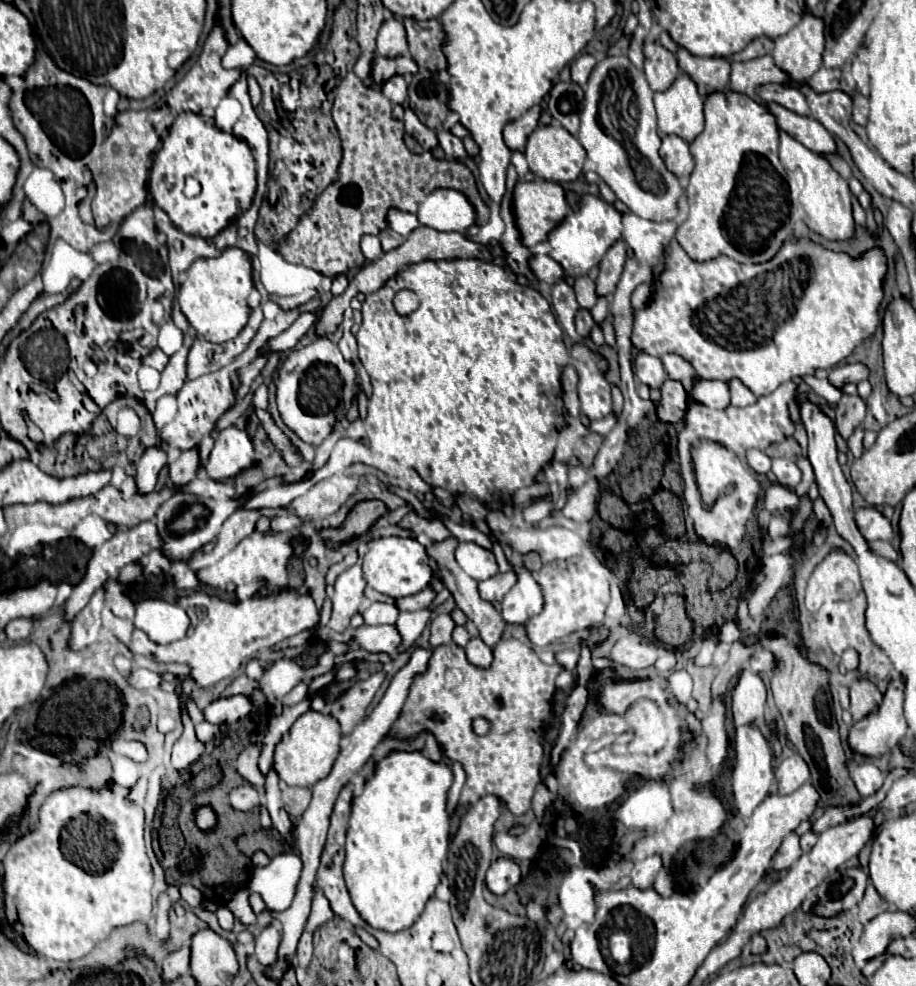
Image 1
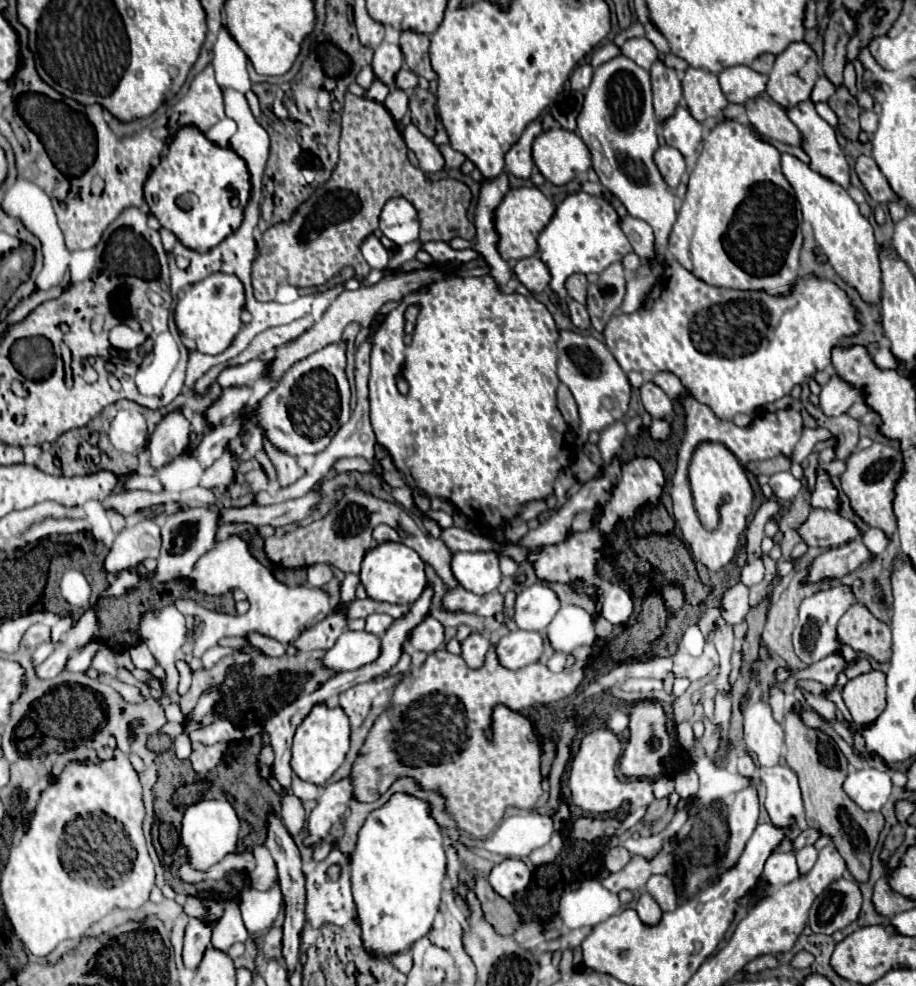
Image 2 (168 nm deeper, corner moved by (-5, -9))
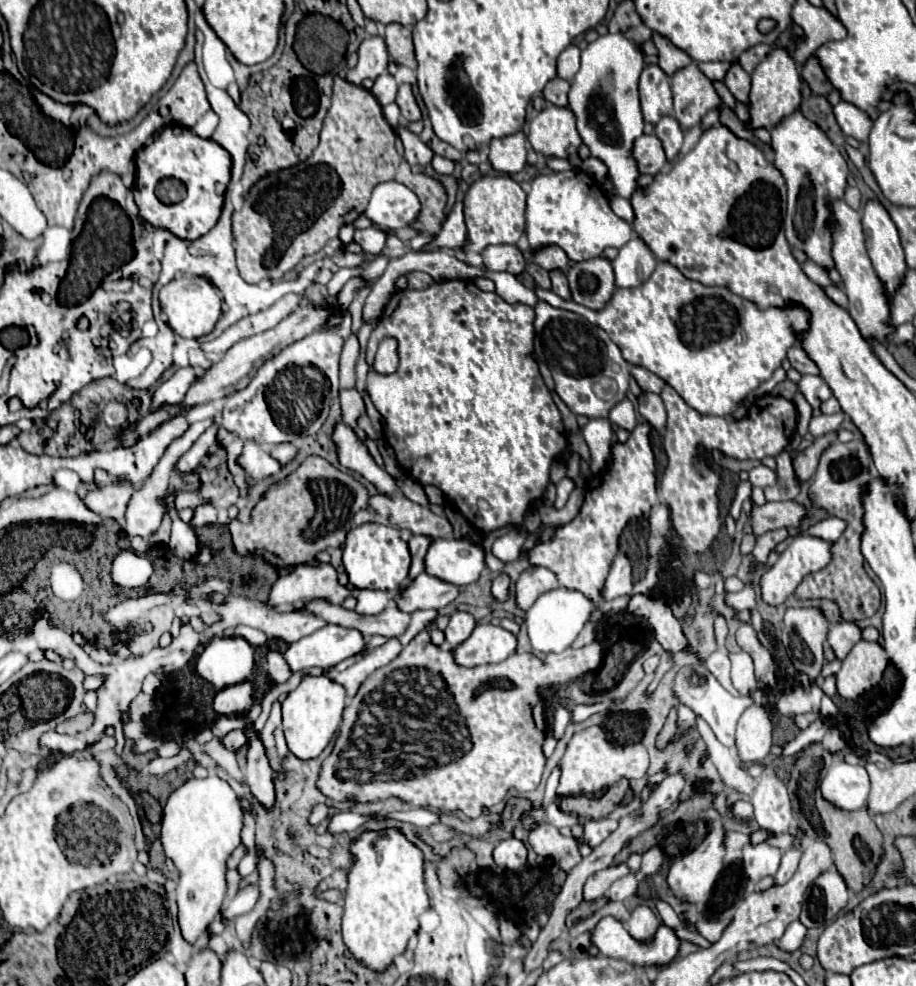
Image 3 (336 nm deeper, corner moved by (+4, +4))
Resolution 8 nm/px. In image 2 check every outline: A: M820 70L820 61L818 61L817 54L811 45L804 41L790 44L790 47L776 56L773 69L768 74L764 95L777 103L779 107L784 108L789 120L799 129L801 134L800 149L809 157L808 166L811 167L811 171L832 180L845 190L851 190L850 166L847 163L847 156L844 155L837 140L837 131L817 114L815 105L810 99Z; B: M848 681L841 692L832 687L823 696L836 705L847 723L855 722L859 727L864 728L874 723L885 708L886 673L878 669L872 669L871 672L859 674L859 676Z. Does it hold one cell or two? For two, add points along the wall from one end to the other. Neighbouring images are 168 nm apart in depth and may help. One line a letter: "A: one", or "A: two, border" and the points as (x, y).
A: two, border (809, 99), (797, 105), (786, 111)
B: two, border (840, 692), (845, 706), (854, 721)

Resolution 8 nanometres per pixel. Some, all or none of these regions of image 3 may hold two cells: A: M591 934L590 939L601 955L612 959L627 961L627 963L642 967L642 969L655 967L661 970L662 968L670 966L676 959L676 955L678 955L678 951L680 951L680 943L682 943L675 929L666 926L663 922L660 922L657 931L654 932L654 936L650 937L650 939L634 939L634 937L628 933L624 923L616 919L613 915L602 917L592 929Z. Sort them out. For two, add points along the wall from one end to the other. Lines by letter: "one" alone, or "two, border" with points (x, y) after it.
A: one

